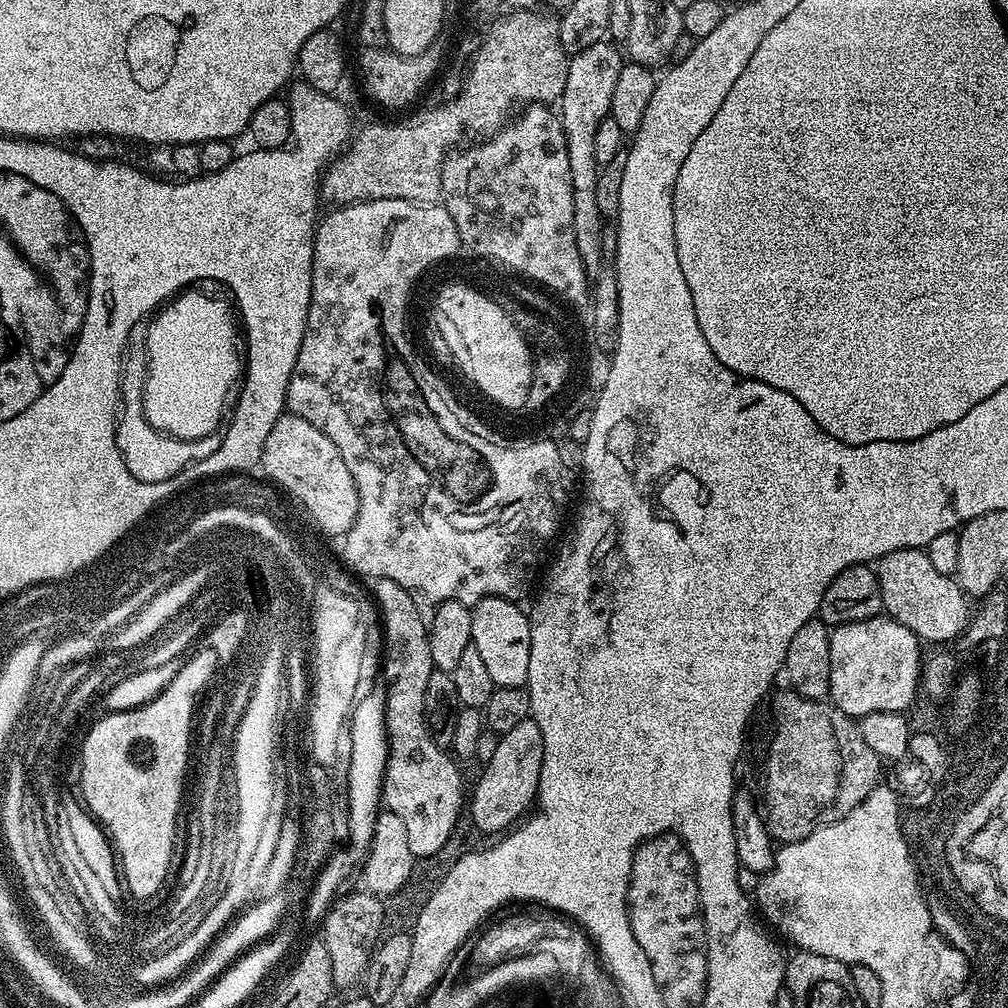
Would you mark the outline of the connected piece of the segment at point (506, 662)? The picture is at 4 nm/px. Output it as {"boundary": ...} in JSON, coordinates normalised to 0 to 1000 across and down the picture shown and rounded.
{"boundary":[[[479,591],[468,603],[468,639],[480,654],[486,673],[494,683],[518,683],[526,669],[526,614],[515,598],[499,595],[497,591]]]}

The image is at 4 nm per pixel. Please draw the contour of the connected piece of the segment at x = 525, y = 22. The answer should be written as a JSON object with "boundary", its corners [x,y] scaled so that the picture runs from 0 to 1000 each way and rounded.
{"boundary":[[[508,10],[503,14],[497,15],[492,24],[484,30],[485,37],[478,44],[478,50],[473,52],[466,64],[468,76],[460,83],[460,88],[449,97],[445,103],[437,103],[434,107],[425,107],[422,111],[413,111],[406,119],[401,119],[398,123],[365,123],[361,128],[354,130],[348,136],[347,142],[342,146],[341,150],[329,160],[321,169],[321,174],[317,177],[317,197],[325,204],[340,204],[342,202],[354,202],[360,198],[382,198],[383,196],[395,196],[396,198],[405,198],[408,202],[432,202],[437,198],[437,186],[438,185],[438,169],[440,161],[445,154],[446,148],[460,135],[460,123],[468,123],[468,127],[472,131],[480,131],[479,133],[487,133],[495,131],[497,127],[505,122],[506,116],[509,114],[508,107],[515,108],[517,105],[525,103],[544,103],[545,101],[555,100],[557,93],[562,85],[562,73],[563,72],[564,53],[560,51],[558,42],[556,41],[556,21],[550,15],[543,16],[537,10]]]}

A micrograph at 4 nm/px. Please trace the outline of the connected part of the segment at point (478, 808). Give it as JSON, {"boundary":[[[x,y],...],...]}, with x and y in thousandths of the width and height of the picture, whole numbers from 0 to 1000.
{"boundary":[[[527,712],[514,716],[510,724],[499,727],[493,736],[490,752],[479,759],[480,767],[477,768],[472,783],[469,786],[467,783],[466,786],[466,802],[468,798],[471,820],[481,827],[487,827],[496,824],[499,826],[505,819],[511,818],[529,801],[539,755],[538,724]]]}

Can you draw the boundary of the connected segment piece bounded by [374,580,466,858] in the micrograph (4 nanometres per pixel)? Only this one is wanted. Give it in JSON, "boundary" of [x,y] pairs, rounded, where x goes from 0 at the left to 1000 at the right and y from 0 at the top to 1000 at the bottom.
{"boundary":[[[390,575],[372,576],[373,582],[373,599],[377,602],[377,611],[381,614],[381,671],[385,674],[385,683],[381,687],[381,723],[385,725],[385,755],[381,761],[381,780],[379,783],[379,798],[382,803],[391,808],[395,808],[395,812],[399,812],[399,815],[403,818],[403,831],[407,831],[407,843],[410,850],[428,851],[432,845],[438,843],[438,839],[442,839],[442,831],[446,831],[449,825],[453,824],[456,813],[456,801],[462,798],[462,782],[460,786],[460,774],[456,771],[453,755],[439,741],[429,735],[429,729],[426,726],[426,720],[423,713],[423,699],[426,697],[425,686],[423,685],[423,677],[426,676],[427,669],[430,665],[429,654],[427,653],[427,637],[425,636],[425,623],[419,621],[419,616],[415,614],[415,605],[411,601],[411,593],[405,584],[400,583],[395,577]]]}

